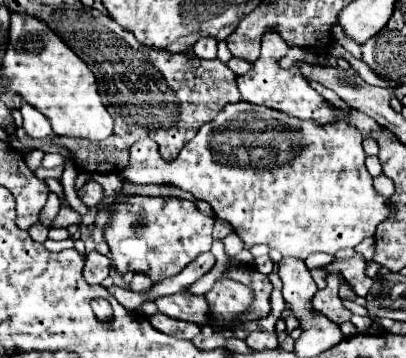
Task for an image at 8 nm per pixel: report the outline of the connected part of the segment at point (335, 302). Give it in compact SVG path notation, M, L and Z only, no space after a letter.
M335 271L327 277L327 287L317 291L315 297L313 297L313 309L317 309L317 313L329 317L329 321L333 323L343 323L343 321L351 321L353 325L357 325L361 329L361 333L365 333L373 323L367 319L367 317L361 317L361 315L355 315L351 313L339 299L337 295L337 289L341 285L341 275Z

